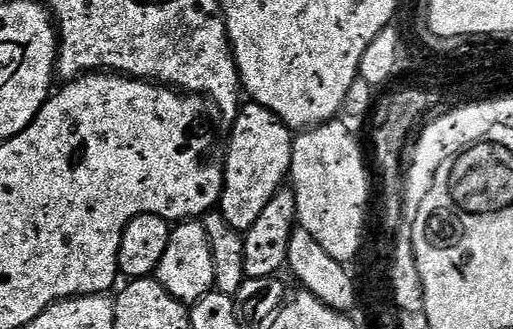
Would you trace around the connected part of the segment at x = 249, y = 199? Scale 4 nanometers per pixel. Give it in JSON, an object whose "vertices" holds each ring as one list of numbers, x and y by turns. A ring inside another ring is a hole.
{"vertices":[[255,101,240,107,231,126,233,131,229,134,229,151,223,157,225,187,221,193,219,213,227,224,231,224,231,228,244,232,255,224,255,220,259,220,263,208,271,204,271,196,278,194,286,185,290,177,295,134,287,124,283,124,283,120,279,120,279,116,275,116,275,112]]}

